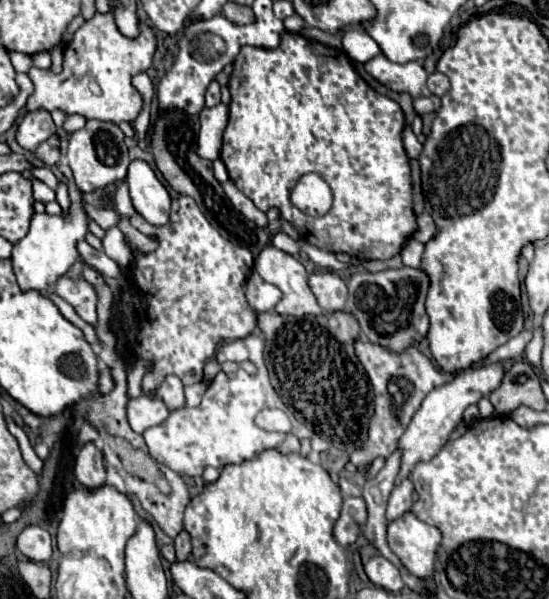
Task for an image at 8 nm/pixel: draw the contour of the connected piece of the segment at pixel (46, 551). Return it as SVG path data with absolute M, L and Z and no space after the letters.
M26 526L16 540L16 550L34 562L46 562L52 556L50 534L40 526Z

